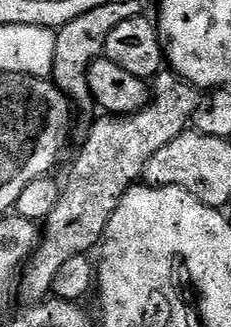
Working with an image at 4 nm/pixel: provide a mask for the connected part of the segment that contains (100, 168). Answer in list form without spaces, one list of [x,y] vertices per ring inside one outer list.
[[[164,70],[155,77],[153,91],[141,111],[134,112],[132,116],[100,115],[100,120],[88,130],[79,157],[71,164],[71,173],[67,176],[67,184],[65,180],[57,198],[57,206],[53,206],[53,214],[49,214],[45,227],[42,229],[39,247],[27,261],[17,281],[17,292],[22,299],[23,296],[27,302],[42,302],[48,299],[52,295],[51,287],[56,287],[57,274],[61,271],[61,265],[69,258],[78,258],[90,253],[92,251],[90,248],[94,244],[96,247],[102,241],[105,230],[109,226],[109,218],[113,218],[113,210],[117,210],[123,195],[132,186],[140,183],[149,158],[153,158],[153,154],[157,154],[157,150],[169,146],[169,142],[173,142],[173,138],[188,131],[200,99],[200,89],[182,80],[175,72]]]

